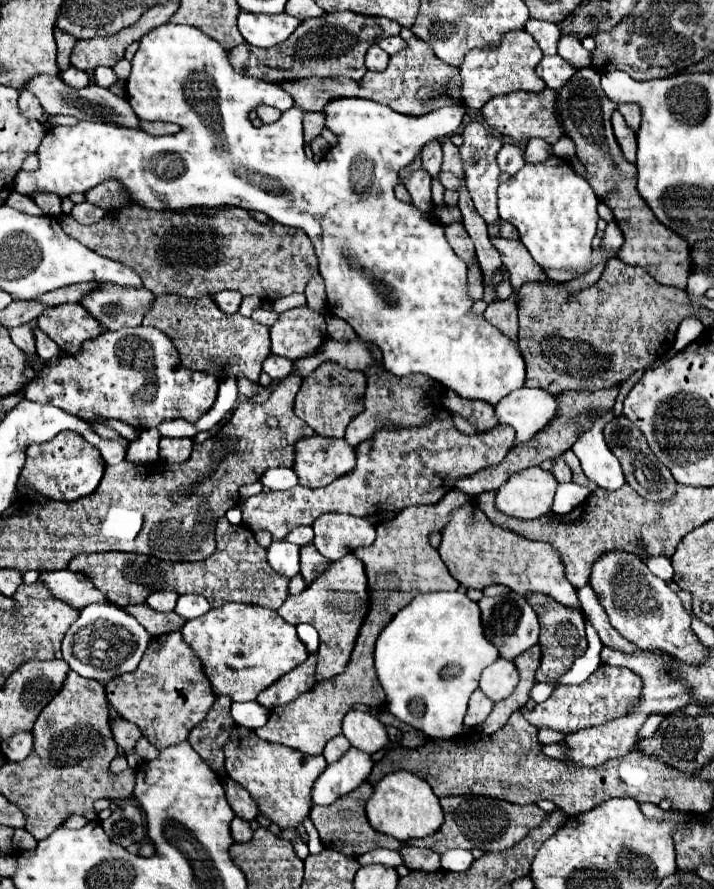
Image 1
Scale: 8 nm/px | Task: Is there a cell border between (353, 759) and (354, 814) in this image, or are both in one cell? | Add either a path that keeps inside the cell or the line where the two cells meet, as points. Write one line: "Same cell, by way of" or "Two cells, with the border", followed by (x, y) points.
Two cells, with the border (313, 805), (327, 806), (335, 803), (339, 797), (354, 791), (361, 783), (367, 780)

